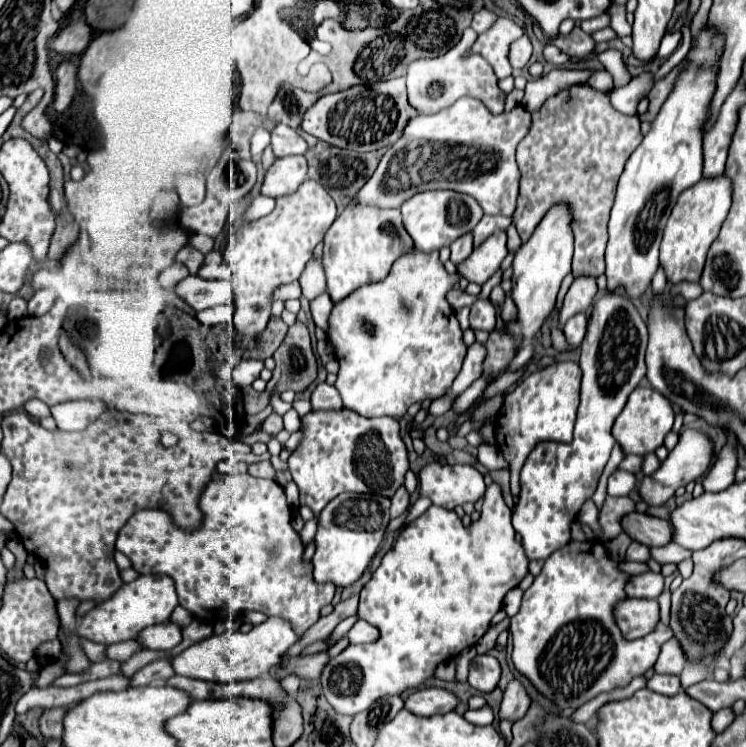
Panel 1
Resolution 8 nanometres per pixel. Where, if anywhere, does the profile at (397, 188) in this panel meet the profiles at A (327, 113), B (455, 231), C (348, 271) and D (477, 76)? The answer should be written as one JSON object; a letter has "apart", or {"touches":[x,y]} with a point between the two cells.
{"A":{"touches":[402,132]},"B":{"touches":[451,190]},"C":{"touches":[374,205]},"D":{"touches":[458,100]}}

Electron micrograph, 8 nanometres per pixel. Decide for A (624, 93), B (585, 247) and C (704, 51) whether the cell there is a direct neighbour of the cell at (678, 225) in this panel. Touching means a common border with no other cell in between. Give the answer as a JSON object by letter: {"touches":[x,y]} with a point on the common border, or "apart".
{"A":"apart","B":"apart","C":{"touches":[668,218]}}

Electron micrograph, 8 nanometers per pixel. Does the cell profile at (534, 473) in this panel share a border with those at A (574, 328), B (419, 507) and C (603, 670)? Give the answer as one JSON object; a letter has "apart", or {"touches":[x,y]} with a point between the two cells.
{"A":{"touches":[586,330]},"B":"apart","C":{"touches":[556,550]}}

